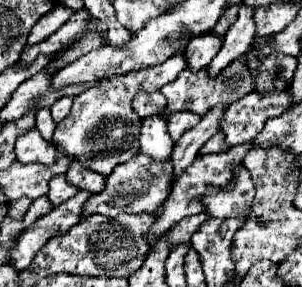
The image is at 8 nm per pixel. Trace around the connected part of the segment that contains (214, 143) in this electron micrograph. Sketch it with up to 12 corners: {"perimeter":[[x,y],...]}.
{"perimeter":[[212,135],[202,147],[200,155],[228,151],[224,135]]}

